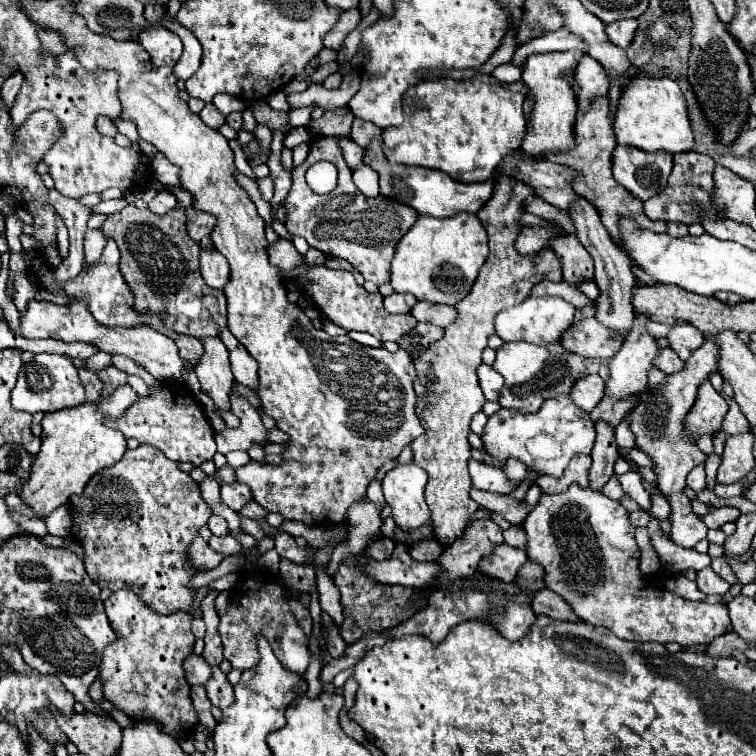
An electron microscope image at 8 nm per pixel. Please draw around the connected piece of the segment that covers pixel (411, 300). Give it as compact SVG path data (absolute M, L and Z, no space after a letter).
M392 293L390 297L384 299L384 307L388 313L410 313L410 309L416 305L416 297L414 295L406 295L406 293Z

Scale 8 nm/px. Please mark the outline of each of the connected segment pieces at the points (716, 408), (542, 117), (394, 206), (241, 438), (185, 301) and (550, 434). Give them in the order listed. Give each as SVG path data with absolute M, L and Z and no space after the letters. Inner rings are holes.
M704 381L698 387L694 407L688 417L684 417L684 429L688 429L688 439L696 443L702 435L714 435L720 431L724 415L728 411L728 403L722 395L712 387L710 381Z
M554 51L542 55L530 55L522 69L522 79L530 89L530 97L534 97L534 109L530 115L530 123L526 125L526 137L520 149L528 159L540 159L542 153L548 151L568 151L574 147L574 119L576 119L576 97L560 75L576 65L576 61L584 53L580 51Z
M318 137L312 141L312 153L308 161L292 171L292 189L286 197L288 221L286 229L290 235L304 237L310 247L330 255L346 259L356 271L362 273L366 281L382 285L390 281L390 263L394 257L394 249L406 231L414 225L418 213L408 205L398 201L390 201L388 197L366 197L352 183L352 171L346 165L340 147L334 145L332 137ZM316 161L332 161L338 169L338 185L328 195L316 195L310 187L306 187L304 173Z
M232 389L230 401L232 401L232 413L238 415L238 419L240 419L240 427L216 433L214 439L218 443L218 451L222 455L226 455L228 451L234 451L234 449L248 451L252 445L266 447L268 445L266 427L262 425L260 413L254 411L254 407L250 403L246 403L244 397L238 395L236 389Z
M128 205L108 215L102 231L112 237L120 249L120 271L134 293L134 307L140 313L156 313L166 327L196 339L216 337L218 329L226 327L224 293L220 289L210 289L200 275L200 245L186 233L184 209L154 215L150 209Z
M568 393L544 401L538 413L518 413L514 409L500 409L492 417L488 417L488 423L480 435L484 451L490 453L496 463L504 465L512 457L522 461L528 471L552 477L560 477L572 457L582 453L588 455L594 445L594 437L596 433L590 415L578 409Z

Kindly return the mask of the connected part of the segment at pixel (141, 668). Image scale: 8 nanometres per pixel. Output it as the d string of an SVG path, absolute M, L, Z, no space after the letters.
M128 589L114 591L104 601L104 607L118 635L118 639L106 647L100 665L104 697L130 717L140 717L140 713L144 713L148 719L158 719L164 731L178 741L190 737L198 715L190 701L190 685L184 677L182 663L192 653L196 641L190 631L192 615L158 615Z

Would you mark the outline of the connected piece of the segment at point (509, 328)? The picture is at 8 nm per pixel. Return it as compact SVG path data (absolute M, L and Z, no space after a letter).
M528 297L520 305L496 315L496 335L504 343L514 343L514 341L526 341L534 345L558 343L562 333L572 325L574 311L576 307L566 303L562 297Z

